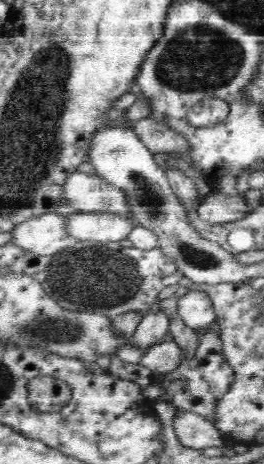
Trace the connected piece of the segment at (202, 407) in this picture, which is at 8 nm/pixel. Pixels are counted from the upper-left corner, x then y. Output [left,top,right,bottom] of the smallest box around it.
[160,328,234,419]

